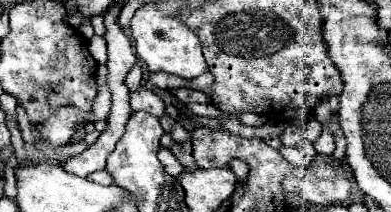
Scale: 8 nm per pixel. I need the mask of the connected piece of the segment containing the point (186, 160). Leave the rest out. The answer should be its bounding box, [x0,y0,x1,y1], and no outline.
[170,141,196,171]

